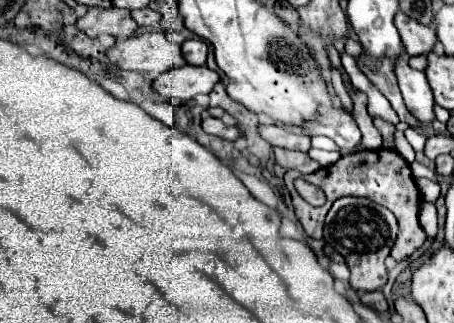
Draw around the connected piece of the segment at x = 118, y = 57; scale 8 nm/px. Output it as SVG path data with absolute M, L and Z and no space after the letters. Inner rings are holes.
M150 31L116 41L106 51L106 57L110 59L112 65L120 69L140 71L140 73L148 71L156 75L186 63L180 45L170 43L162 31Z

